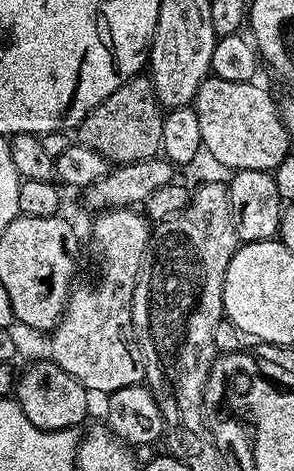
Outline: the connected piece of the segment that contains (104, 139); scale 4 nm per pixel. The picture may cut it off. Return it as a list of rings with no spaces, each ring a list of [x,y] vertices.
[[[137,75],[122,83],[114,95],[98,103],[98,107],[86,115],[78,127],[78,141],[104,157],[108,163],[129,165],[135,161],[149,161],[161,152],[163,122],[164,113],[156,99],[151,76]]]

